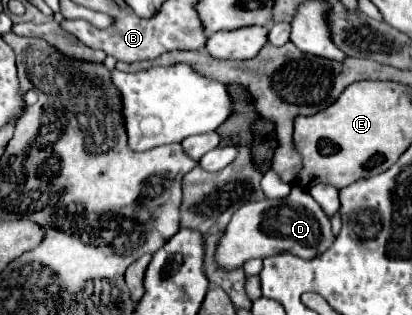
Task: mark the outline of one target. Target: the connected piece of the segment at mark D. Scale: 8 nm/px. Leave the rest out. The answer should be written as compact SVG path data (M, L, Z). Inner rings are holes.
M293 185L291 195L285 199L263 199L237 209L227 223L223 237L219 237L217 249L223 249L223 271L235 271L249 259L265 259L283 251L309 259L317 253L323 253L333 243L333 239L335 237L331 233L331 223L321 211L319 203L307 189Z

